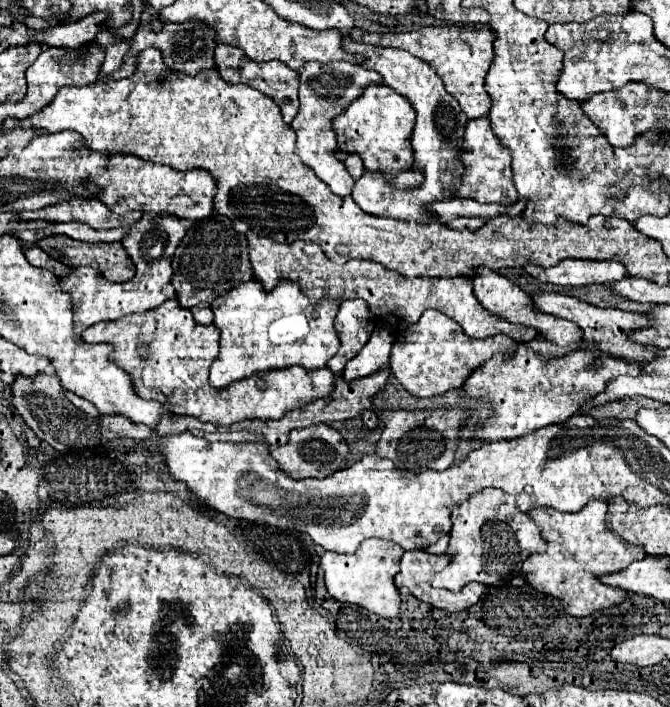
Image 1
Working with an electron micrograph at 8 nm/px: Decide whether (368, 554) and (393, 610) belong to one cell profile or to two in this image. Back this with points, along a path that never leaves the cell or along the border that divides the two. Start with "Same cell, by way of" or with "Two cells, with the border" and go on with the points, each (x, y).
Same cell, by way of (376, 583), (390, 601)

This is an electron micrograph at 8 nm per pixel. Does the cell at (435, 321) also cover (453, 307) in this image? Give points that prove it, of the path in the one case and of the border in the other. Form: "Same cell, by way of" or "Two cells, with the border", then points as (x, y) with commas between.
Two cells, with the border (409, 327), (421, 319), (424, 311), (435, 309), (451, 318), (451, 320), (458, 322), (465, 334)

